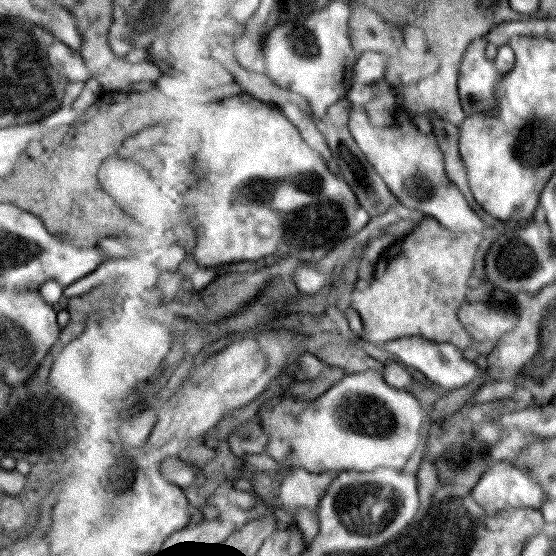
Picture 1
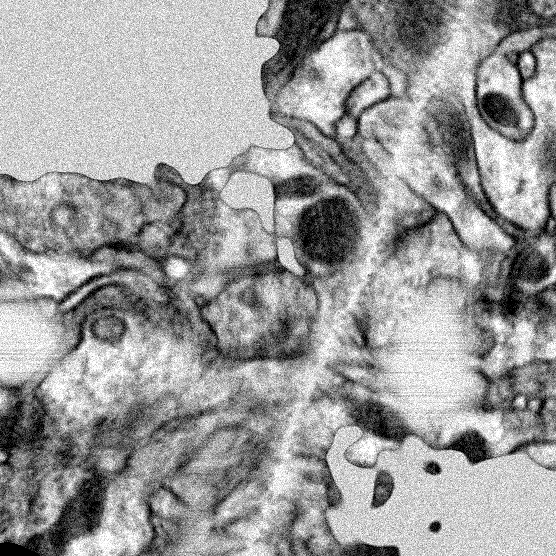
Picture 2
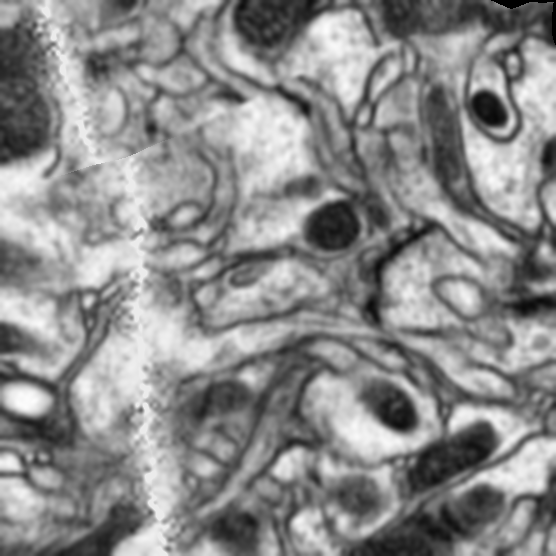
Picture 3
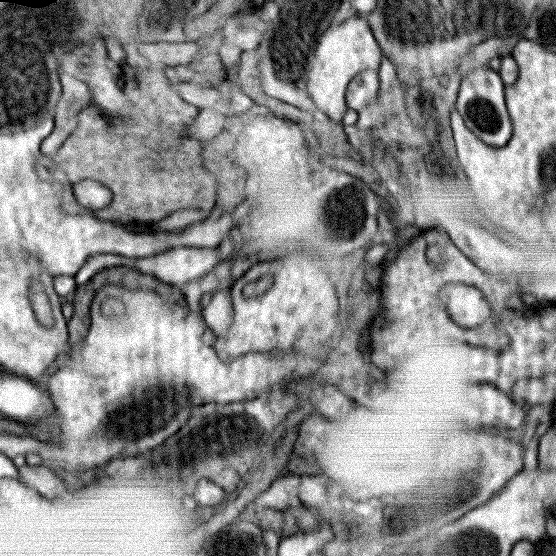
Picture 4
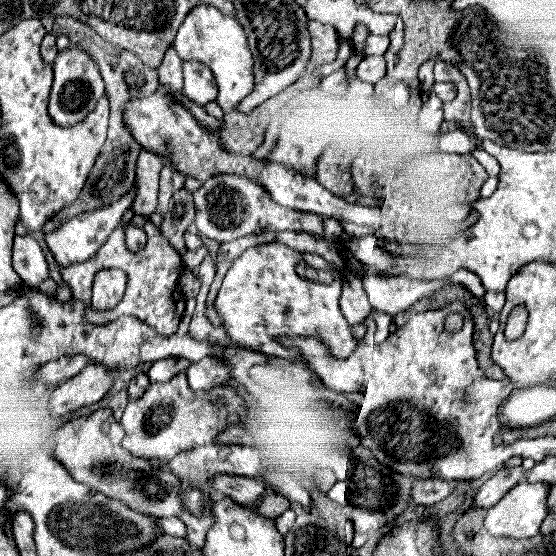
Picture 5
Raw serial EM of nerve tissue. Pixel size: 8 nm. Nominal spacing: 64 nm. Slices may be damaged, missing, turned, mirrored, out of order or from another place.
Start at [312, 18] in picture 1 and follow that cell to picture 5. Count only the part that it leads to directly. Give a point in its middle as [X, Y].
[214, 40]

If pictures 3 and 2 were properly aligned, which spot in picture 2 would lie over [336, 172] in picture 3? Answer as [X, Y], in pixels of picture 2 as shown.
[329, 170]

